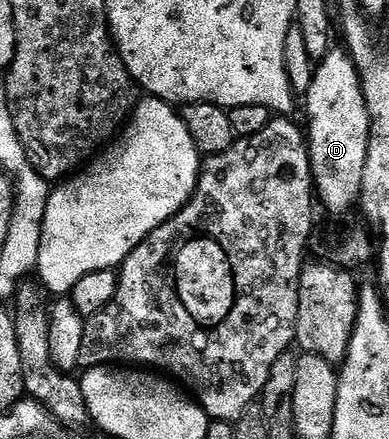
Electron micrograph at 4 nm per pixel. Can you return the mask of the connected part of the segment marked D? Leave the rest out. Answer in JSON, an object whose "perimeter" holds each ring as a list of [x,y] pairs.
{"perimeter":[[[332,48],[331,52],[325,55],[325,59],[318,62],[313,75],[313,87],[309,87],[305,98],[307,104],[307,117],[311,122],[305,125],[305,136],[308,146],[311,150],[311,174],[315,177],[315,191],[318,200],[331,213],[347,213],[350,209],[354,210],[359,204],[359,196],[361,195],[361,171],[365,171],[365,151],[369,151],[369,111],[365,107],[365,95],[363,89],[359,85],[359,73],[355,70],[355,65],[351,61],[350,55],[342,48]]]}

